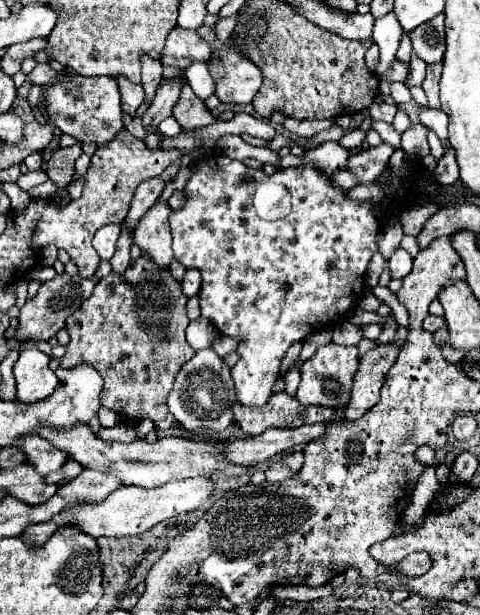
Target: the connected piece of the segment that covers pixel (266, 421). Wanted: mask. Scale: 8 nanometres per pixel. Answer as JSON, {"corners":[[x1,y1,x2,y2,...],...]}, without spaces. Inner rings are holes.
{"corners":[[274,393,264,405,248,407,234,403,234,421,246,435,260,435,270,427,294,429,306,423,324,423,330,421,336,409,320,405,302,405,296,397,288,393]]}

